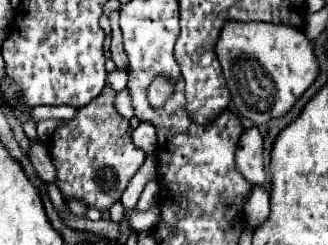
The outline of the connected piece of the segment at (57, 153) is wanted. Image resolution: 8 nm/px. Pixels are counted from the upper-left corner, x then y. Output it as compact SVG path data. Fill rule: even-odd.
M107 85L105 91L101 91L101 95L97 95L97 99L93 99L85 107L77 109L73 119L59 121L59 127L51 135L51 161L57 169L57 187L63 195L63 199L79 199L87 207L95 207L99 211L107 211L115 201L121 199L121 193L125 191L129 179L137 173L137 169L145 161L143 149L135 147L135 143L129 135L129 119L119 115L115 109L115 103L113 103L115 95L117 93L111 89L111 85Z

